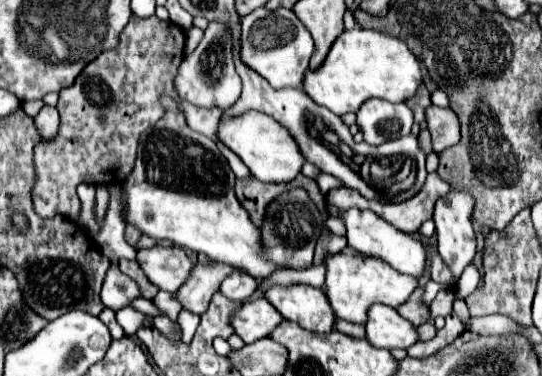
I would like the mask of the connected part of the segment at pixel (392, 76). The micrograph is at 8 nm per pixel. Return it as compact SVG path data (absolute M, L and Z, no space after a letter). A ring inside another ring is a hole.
M350 29L332 43L322 67L308 69L302 85L314 103L328 107L336 115L344 115L356 113L364 101L374 97L390 103L406 101L416 93L420 83L420 63L404 41L372 29Z

